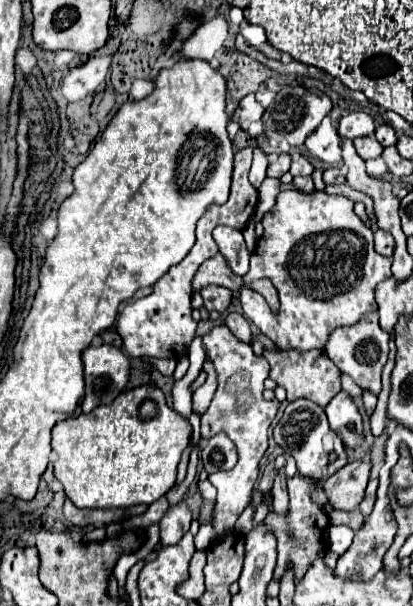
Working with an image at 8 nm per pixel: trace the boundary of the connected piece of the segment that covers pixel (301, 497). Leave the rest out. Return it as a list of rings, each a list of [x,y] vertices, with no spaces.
[[[289,478],[287,480],[287,490],[289,490],[289,514],[281,516],[271,512],[265,518],[265,524],[271,526],[273,534],[277,536],[277,568],[275,568],[275,578],[281,578],[283,572],[293,564],[293,572],[295,572],[295,582],[299,582],[305,572],[309,570],[309,566],[315,562],[317,554],[321,550],[329,550],[329,536],[327,536],[327,524],[329,524],[329,516],[313,504],[311,500],[311,492],[315,490],[315,482],[307,480],[307,478]]]

